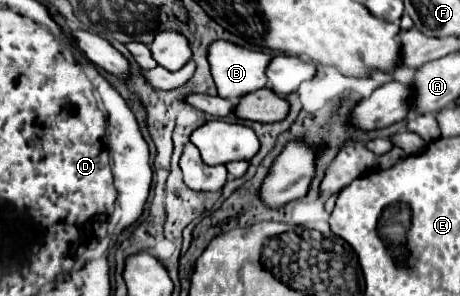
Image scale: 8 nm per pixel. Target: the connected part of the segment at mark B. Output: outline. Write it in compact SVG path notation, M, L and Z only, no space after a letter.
M216 40L208 46L208 64L210 64L212 78L216 82L218 96L222 96L226 100L232 100L234 104L238 104L244 94L268 86L266 68L268 68L270 60L272 60L272 54L252 52L252 50L246 50L242 46L232 44L228 40Z

